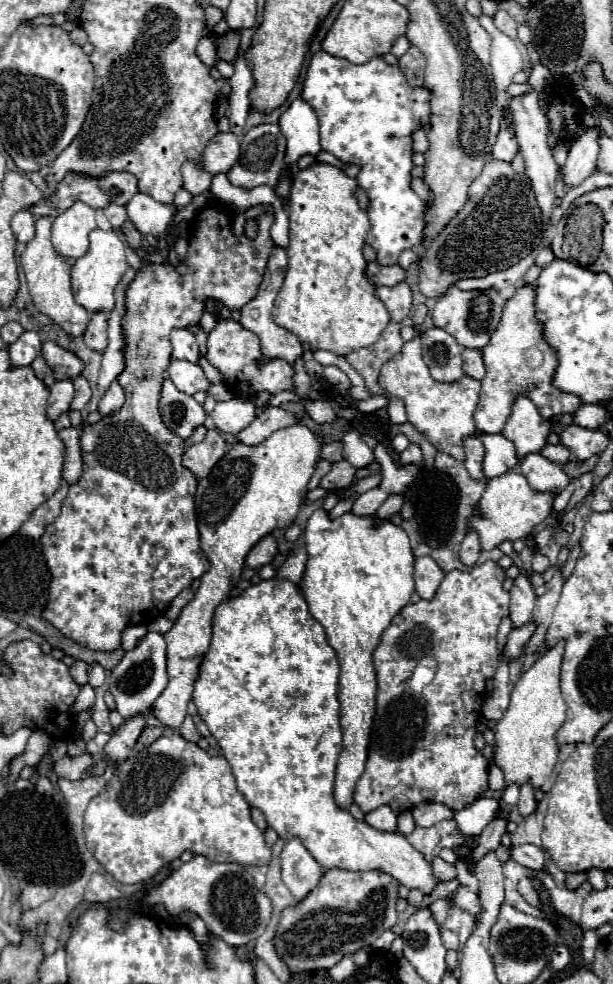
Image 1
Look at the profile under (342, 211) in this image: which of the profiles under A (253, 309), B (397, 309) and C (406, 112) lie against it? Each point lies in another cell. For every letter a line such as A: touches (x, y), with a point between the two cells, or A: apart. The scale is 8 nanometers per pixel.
A: touches (275, 300)
B: touches (383, 303)
C: touches (370, 226)

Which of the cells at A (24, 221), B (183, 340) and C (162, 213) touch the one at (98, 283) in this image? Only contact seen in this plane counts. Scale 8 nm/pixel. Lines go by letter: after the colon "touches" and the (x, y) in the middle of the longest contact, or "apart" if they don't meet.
A: apart
B: apart
C: apart

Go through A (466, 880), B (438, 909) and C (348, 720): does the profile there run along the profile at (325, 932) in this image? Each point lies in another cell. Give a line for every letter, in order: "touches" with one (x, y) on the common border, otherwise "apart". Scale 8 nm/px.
A: apart
B: apart
C: apart

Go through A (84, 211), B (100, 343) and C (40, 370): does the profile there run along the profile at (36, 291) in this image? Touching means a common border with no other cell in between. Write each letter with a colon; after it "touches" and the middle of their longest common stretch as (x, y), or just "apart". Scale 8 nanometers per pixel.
A: touches (51, 242)
B: touches (87, 325)
C: apart

